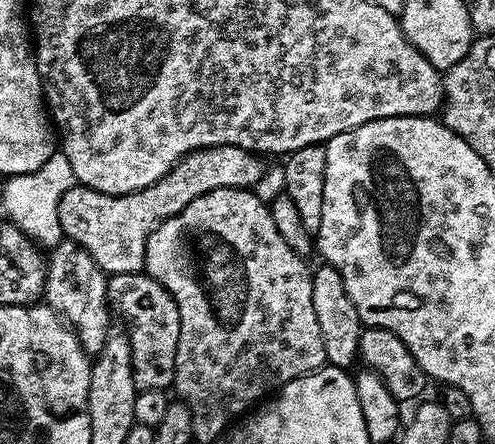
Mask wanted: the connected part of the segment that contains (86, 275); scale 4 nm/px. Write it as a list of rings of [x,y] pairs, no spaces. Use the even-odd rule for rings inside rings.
[[[63,239],[49,250],[42,292],[44,303],[73,329],[87,355],[104,351],[104,343],[108,343],[108,335],[112,332],[112,306],[106,299],[107,280],[108,275],[98,266],[96,259],[92,259],[92,255],[76,242]]]

